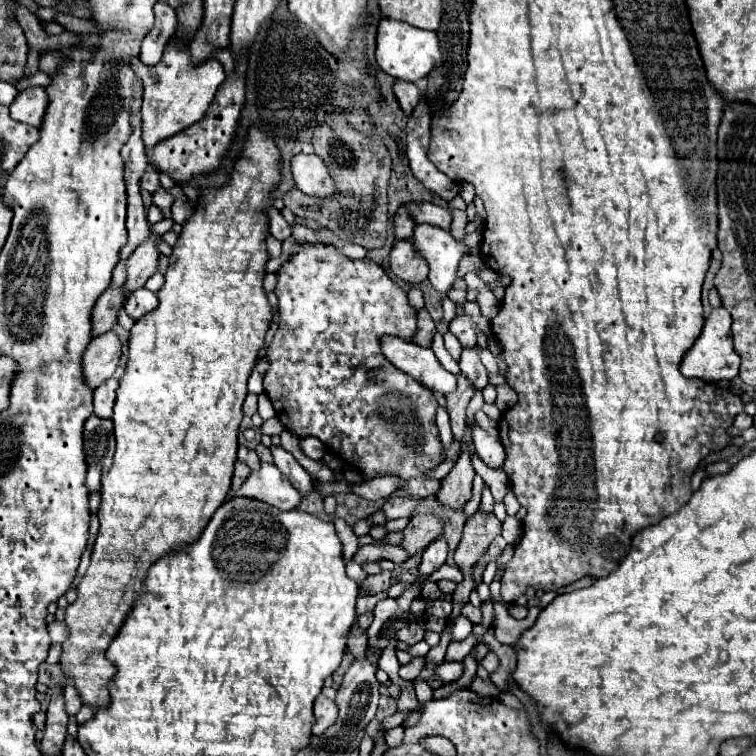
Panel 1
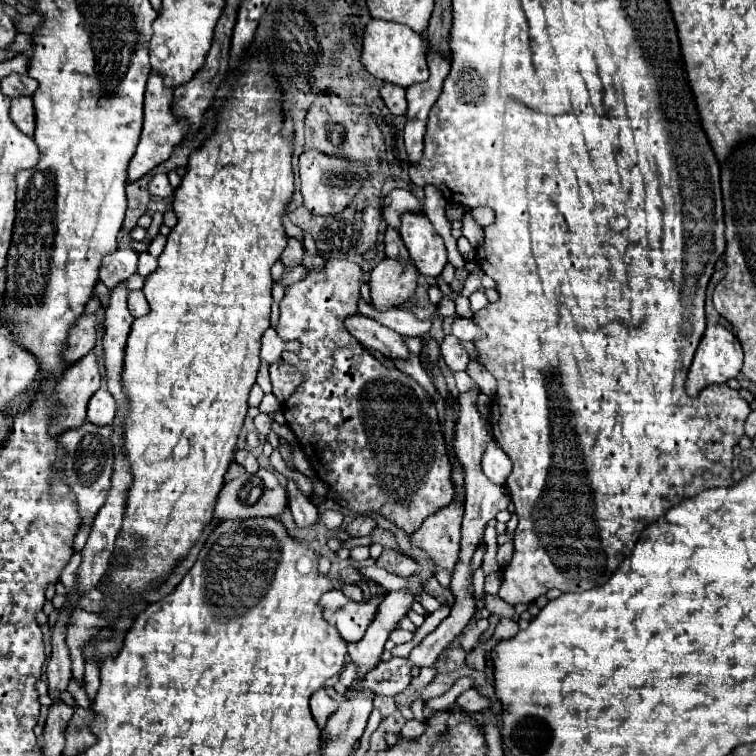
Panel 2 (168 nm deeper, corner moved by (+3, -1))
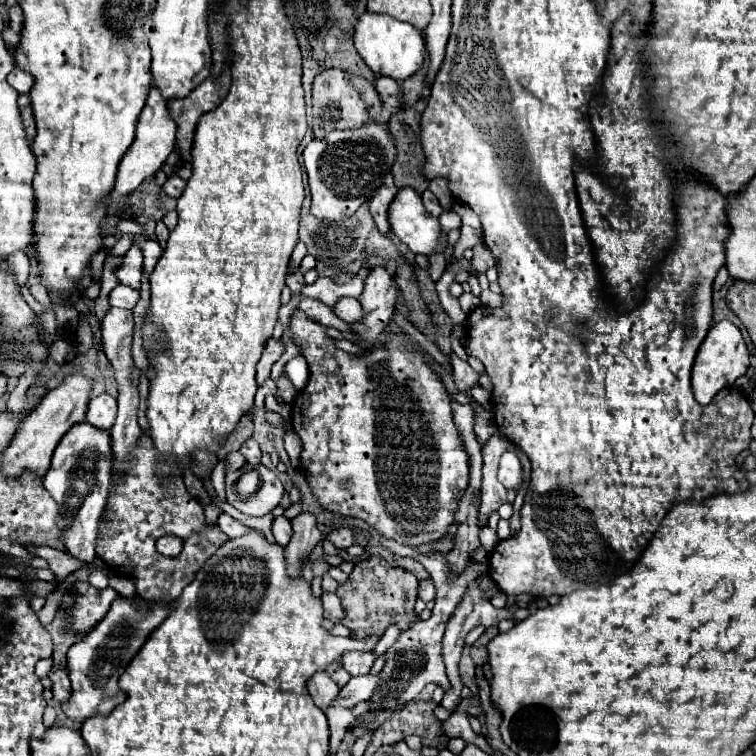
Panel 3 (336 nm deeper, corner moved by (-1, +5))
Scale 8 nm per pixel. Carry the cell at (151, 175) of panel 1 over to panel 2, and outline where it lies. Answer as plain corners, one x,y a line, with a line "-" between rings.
155,175
149,181
149,193
157,195
157,197
171,197
173,195
173,187
171,187
167,175

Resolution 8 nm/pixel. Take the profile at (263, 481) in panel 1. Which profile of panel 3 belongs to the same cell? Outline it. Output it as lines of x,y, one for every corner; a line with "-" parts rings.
257,465
255,469
261,475
261,489
251,497
241,499
235,491
235,481
239,479
239,475
233,477
233,473
229,473
227,475
227,501
245,515
261,517
261,515
271,513
279,505
283,497
283,483
275,475
275,471
267,469
265,465

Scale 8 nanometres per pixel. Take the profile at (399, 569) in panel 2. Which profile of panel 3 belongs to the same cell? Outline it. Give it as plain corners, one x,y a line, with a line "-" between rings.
369,557
365,561
359,561
349,575
349,581
337,589
337,595
345,609
343,625
349,627
357,639
363,639
367,635
383,635
391,623
397,623
401,629
405,629
409,623
417,621
417,615
413,613
417,585
419,581
411,571
389,565
383,557

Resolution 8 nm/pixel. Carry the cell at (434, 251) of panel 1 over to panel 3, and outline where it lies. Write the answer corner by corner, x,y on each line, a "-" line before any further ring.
403,187
391,203
389,223
393,233
415,253
431,257
439,251
439,219
427,213
421,197
411,187

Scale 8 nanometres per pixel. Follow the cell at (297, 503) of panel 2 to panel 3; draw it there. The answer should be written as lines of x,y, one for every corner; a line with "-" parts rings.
301,511
291,521
291,525
293,525
293,537
291,537
291,543
285,547
285,555
289,561
289,575
299,575
303,557
309,555
313,547
325,537
318,529
313,513

